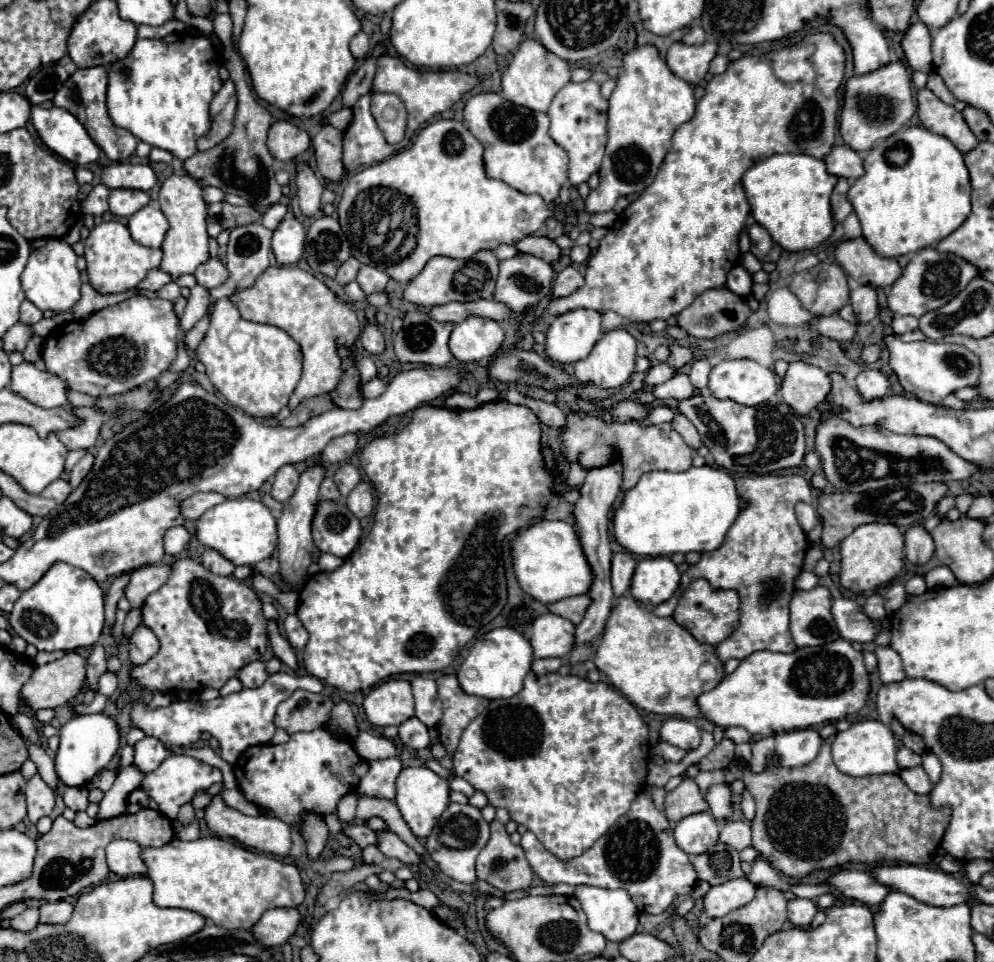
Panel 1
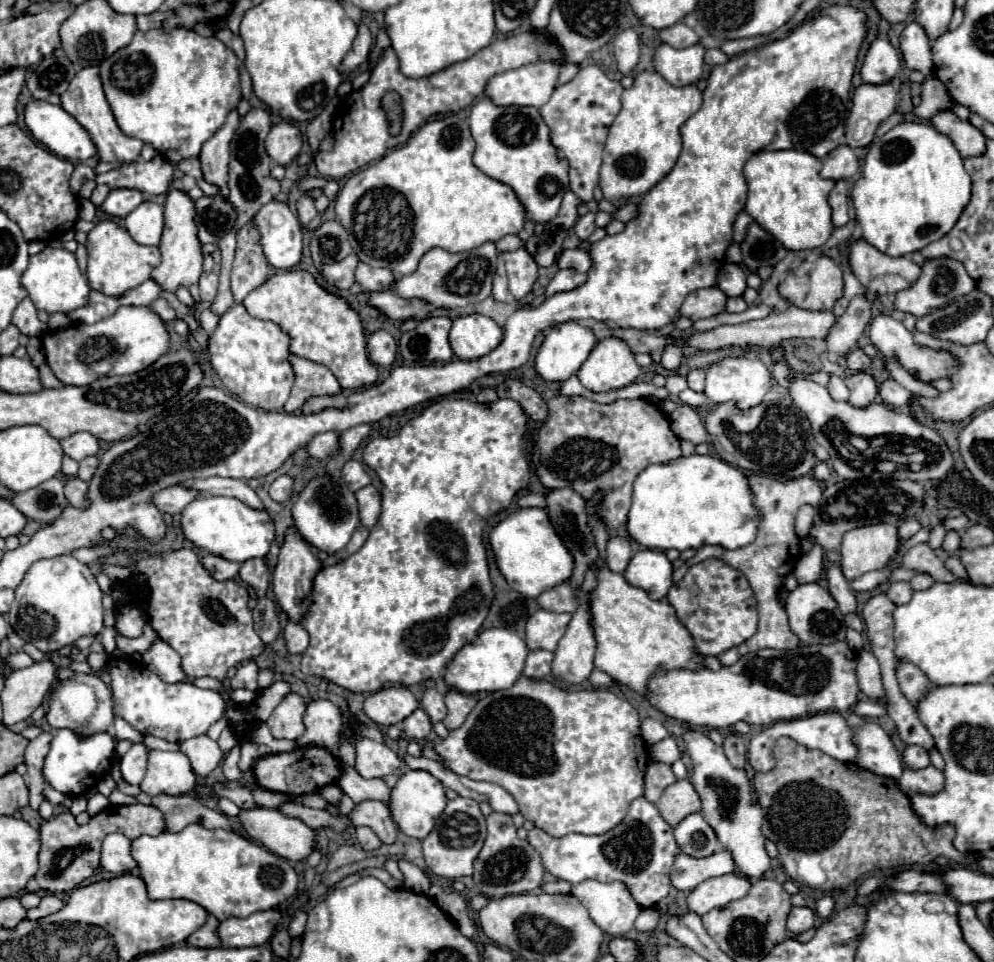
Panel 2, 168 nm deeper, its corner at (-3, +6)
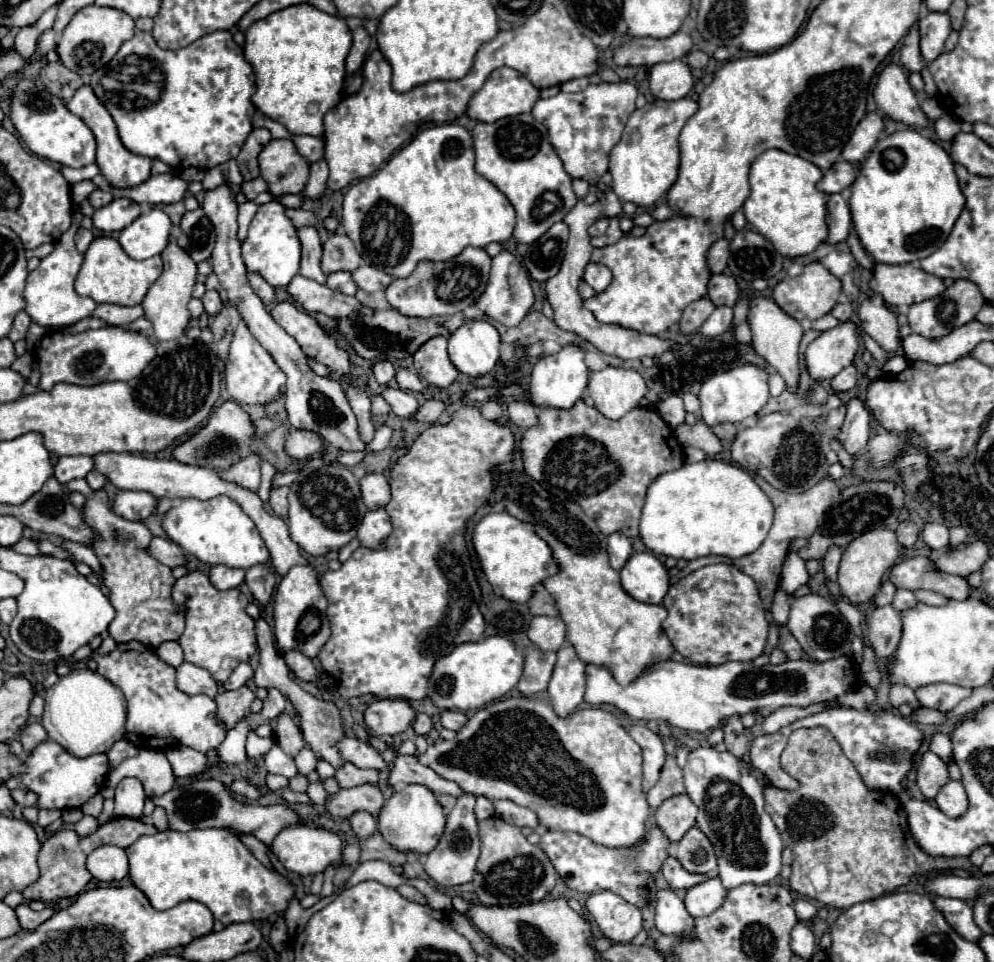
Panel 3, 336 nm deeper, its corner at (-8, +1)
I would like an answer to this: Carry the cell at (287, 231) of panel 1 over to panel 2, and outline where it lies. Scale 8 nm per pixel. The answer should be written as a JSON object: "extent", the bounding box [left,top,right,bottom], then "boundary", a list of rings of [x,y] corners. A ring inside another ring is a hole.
{"extent":[255,200,303,270],"boundary":[[[271,200],[255,214],[255,226],[261,234],[261,248],[269,266],[277,270],[291,270],[303,248],[303,232],[297,216],[285,202]]]}

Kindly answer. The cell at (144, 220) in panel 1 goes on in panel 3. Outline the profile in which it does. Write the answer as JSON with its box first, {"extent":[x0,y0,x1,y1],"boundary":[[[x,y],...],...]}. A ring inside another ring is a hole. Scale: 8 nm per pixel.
{"extent":[118,207,170,259],"boundary":[[[152,207],[148,213],[140,215],[134,223],[122,229],[118,241],[132,259],[148,259],[164,251],[170,231],[170,217],[162,209]]]}

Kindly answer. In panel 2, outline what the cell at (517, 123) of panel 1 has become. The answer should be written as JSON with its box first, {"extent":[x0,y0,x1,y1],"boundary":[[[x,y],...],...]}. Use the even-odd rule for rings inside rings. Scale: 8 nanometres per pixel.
{"extent":[469,98,569,224],"boundary":[[[483,98],[471,108],[469,128],[477,144],[473,164],[483,174],[513,188],[525,208],[527,220],[535,224],[553,220],[569,188],[569,178],[565,162],[557,158],[549,142],[549,128],[539,110],[531,106],[495,106],[489,98]]]}

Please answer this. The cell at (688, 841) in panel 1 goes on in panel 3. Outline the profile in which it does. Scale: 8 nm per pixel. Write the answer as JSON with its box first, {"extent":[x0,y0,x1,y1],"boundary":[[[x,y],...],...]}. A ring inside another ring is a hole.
{"extent":[676,827,718,873],"boundary":[[[698,827],[688,829],[688,833],[676,843],[676,859],[682,863],[684,869],[692,873],[718,873],[714,847],[708,841],[708,837],[702,831],[698,831]]]}

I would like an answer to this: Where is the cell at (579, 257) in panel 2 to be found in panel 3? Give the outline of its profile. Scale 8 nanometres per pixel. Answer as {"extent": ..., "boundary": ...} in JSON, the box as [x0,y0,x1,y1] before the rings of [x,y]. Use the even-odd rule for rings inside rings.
{"extent":[584,263,612,293],"boundary":[[[588,263],[586,265],[586,271],[584,271],[584,281],[596,291],[596,293],[600,293],[600,291],[604,291],[608,285],[610,285],[610,281],[612,281],[612,271],[606,267],[606,265],[600,265],[600,263]]]}

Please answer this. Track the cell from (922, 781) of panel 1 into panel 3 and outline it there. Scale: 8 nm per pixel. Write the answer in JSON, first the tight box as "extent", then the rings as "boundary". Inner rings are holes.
{"extent":[936,781,968,817],"boundary":[[[952,781],[946,783],[946,787],[942,787],[942,791],[938,791],[936,795],[936,805],[948,815],[948,817],[958,817],[968,809],[968,799],[966,799],[966,791],[962,787],[960,781]]]}

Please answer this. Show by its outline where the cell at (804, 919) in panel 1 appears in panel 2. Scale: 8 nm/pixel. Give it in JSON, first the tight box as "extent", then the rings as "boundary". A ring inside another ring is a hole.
{"extent":[787,908,815,934],"boundary":[[[793,908],[787,920],[787,930],[793,934],[801,934],[815,924],[815,914],[811,908]]]}

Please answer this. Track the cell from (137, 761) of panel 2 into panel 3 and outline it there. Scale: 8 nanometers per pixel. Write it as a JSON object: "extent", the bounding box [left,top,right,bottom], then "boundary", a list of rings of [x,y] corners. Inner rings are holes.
{"extent":[114,777,146,819],"boundary":[[[134,777],[122,779],[122,783],[116,787],[114,801],[116,801],[116,807],[114,807],[116,817],[138,819],[142,815],[142,807],[146,801],[142,783],[138,783],[138,779]]]}

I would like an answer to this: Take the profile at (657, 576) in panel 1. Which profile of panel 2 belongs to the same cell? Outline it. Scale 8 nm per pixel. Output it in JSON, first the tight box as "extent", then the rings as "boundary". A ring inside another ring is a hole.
{"extent":[623,550,671,600],"boundary":[[[639,550],[625,568],[623,576],[631,586],[645,590],[651,598],[661,600],[667,596],[671,580],[671,562],[659,550]]]}

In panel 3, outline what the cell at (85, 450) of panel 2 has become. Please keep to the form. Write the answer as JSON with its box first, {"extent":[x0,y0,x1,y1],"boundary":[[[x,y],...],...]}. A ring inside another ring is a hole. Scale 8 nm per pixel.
{"extent":[54,455,94,483],"boundary":[[[78,455],[78,457],[60,457],[54,467],[54,477],[60,483],[68,483],[70,479],[86,477],[88,471],[94,469],[94,457]]]}

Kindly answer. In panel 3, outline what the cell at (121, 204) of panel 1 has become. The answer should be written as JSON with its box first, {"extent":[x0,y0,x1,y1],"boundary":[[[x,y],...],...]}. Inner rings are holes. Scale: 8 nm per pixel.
{"extent":[92,197,140,233],"boundary":[[[122,197],[122,199],[114,199],[106,207],[96,209],[92,215],[92,221],[96,229],[104,233],[112,233],[112,231],[122,231],[138,215],[140,215],[140,205],[134,203],[132,199]]]}

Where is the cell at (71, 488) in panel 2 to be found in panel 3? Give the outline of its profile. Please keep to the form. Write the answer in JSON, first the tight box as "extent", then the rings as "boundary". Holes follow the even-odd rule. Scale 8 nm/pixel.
{"extent":[84,489,184,647],"boundary":[[[98,489],[94,497],[86,499],[84,519],[100,535],[92,549],[100,559],[102,579],[110,589],[110,603],[116,609],[116,617],[108,627],[110,637],[114,637],[116,643],[136,639],[146,647],[156,647],[166,639],[178,639],[184,623],[182,609],[176,609],[170,599],[174,575],[170,567],[162,565],[144,551],[152,539],[150,529],[144,523],[134,523],[114,515],[114,511],[110,511],[110,499],[104,489]]]}

